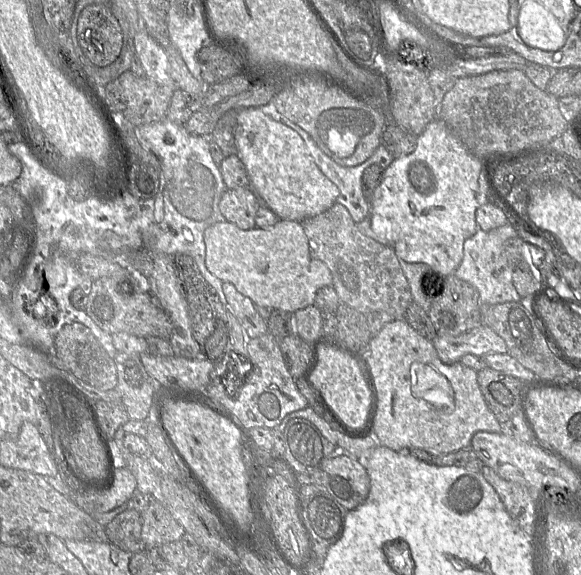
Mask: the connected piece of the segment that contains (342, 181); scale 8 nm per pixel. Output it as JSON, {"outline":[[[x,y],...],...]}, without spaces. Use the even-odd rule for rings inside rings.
{"outline":[[[280,114],[280,122],[296,131],[304,140],[305,145],[322,173],[340,190],[337,202],[347,208],[353,221],[357,224],[370,213],[370,202],[362,191],[362,176],[365,162],[353,167],[338,164],[326,154],[313,138],[297,124]]]}

